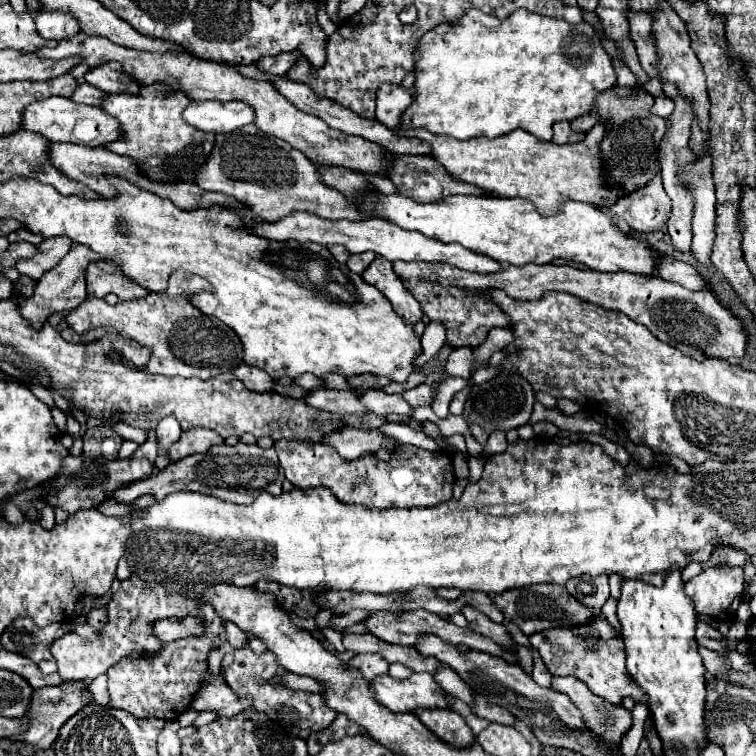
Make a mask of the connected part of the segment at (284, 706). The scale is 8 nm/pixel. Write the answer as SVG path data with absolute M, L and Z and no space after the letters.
M243 645L241 649L233 651L233 663L225 669L225 683L237 693L237 697L251 697L253 699L251 707L255 711L269 715L269 719L273 719L275 723L279 723L281 727L285 727L287 731L291 731L301 739L307 739L313 731L321 731L329 727L329 723L333 723L337 713L327 707L323 693L293 691L281 683L277 685L267 683L267 679L283 677L287 673L281 665L273 665L273 661L275 661L273 653L267 651L263 655L257 655L255 651L251 651L249 645Z

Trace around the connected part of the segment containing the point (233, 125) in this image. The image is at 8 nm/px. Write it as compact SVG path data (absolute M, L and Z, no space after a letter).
M191 101L183 119L205 133L231 133L253 121L253 109L241 101Z

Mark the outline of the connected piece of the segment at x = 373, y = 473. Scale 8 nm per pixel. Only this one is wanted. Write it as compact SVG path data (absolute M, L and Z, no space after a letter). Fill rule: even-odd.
M275 441L275 451L279 455L285 477L297 489L327 487L341 503L355 503L369 509L411 509L411 507L433 507L437 503L451 499L451 483L445 477L445 465L449 457L437 451L417 449L413 453L411 445L399 445L389 461L381 461L377 455L361 455L359 459L347 461L339 453L325 445L313 441ZM415 457L415 471L413 471Z

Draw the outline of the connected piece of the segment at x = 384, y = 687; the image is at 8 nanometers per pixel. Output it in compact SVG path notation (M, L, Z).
M389 673L371 681L377 703L389 711L413 711L415 707L447 707L443 689L433 681L431 673L413 673L405 681L393 679Z

